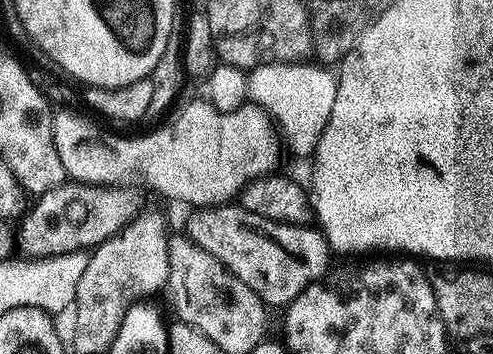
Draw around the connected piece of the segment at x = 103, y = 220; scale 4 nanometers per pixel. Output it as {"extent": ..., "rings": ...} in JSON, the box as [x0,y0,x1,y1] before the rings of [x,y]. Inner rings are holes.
{"extent":[17,182,137,257],"rings":[[[65,182],[53,190],[38,197],[26,209],[25,215],[17,224],[17,248],[24,257],[64,256],[70,252],[94,250],[110,238],[116,236],[130,220],[134,220],[137,212],[131,209],[127,201],[128,189],[123,186],[100,186],[97,184],[76,184]]]}

